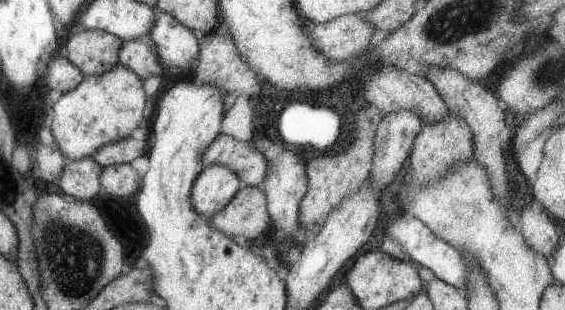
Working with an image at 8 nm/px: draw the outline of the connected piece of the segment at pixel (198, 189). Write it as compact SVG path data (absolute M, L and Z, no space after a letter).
M207 165L201 171L201 174L194 181L192 185L192 191L190 191L190 201L192 201L192 207L196 213L204 215L206 219L211 220L216 213L220 213L227 203L240 191L242 183L238 179L238 175L228 169L228 167L222 167L222 165Z

